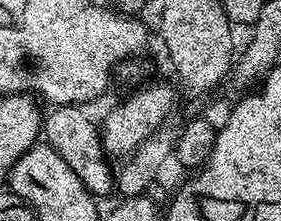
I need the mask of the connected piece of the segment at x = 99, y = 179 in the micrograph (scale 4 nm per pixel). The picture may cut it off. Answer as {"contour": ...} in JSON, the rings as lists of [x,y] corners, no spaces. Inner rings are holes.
{"contour":[[[57,104],[51,108],[49,114],[45,114],[42,121],[42,135],[45,142],[51,144],[52,148],[62,157],[66,165],[69,165],[86,185],[86,189],[94,197],[113,194],[114,191],[114,167],[112,169],[110,156],[104,150],[104,141],[101,128],[87,115],[85,108],[79,104]]]}

